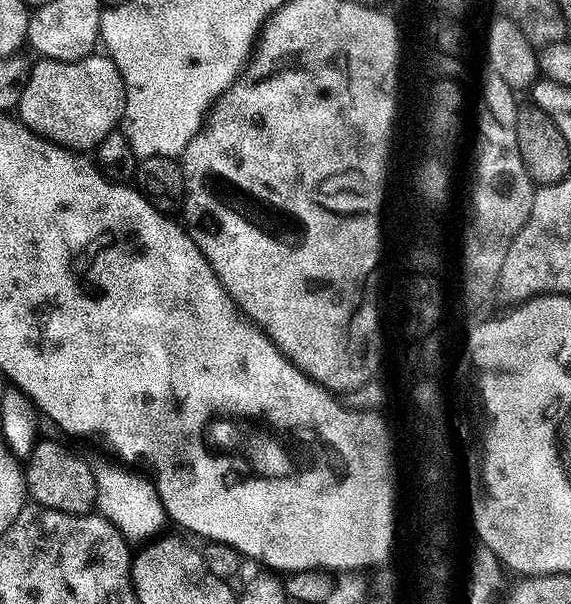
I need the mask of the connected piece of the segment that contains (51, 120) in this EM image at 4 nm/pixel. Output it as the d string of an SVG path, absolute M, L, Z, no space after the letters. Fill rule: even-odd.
M93 52L87 58L73 62L59 62L53 58L33 61L26 88L22 88L18 118L33 134L53 142L55 146L63 146L73 152L92 152L107 134L113 133L121 125L123 112L124 85L116 65L103 53Z

